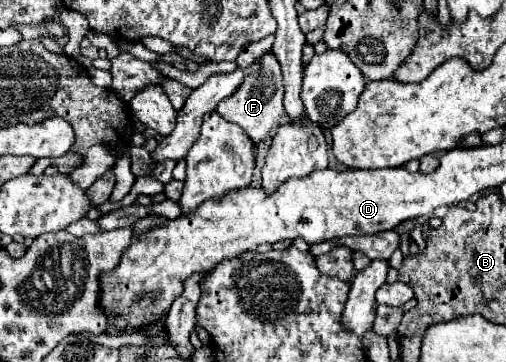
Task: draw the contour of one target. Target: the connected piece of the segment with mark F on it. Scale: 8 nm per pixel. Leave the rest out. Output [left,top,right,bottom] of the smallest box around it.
[216,53,284,147]

